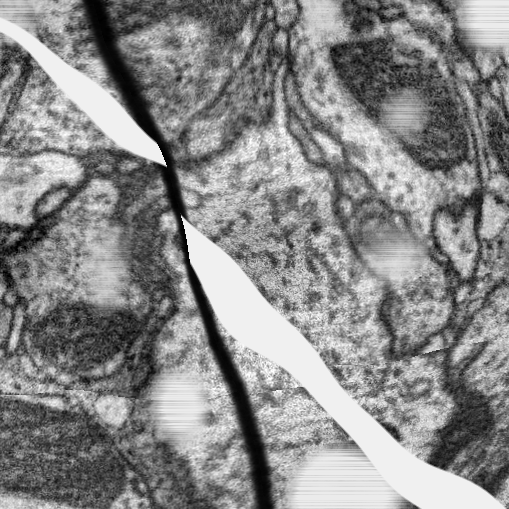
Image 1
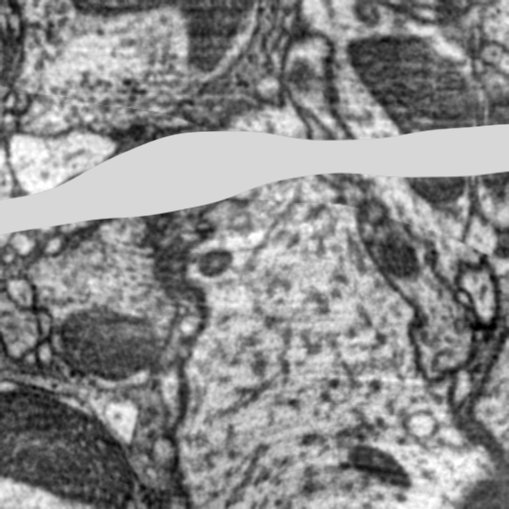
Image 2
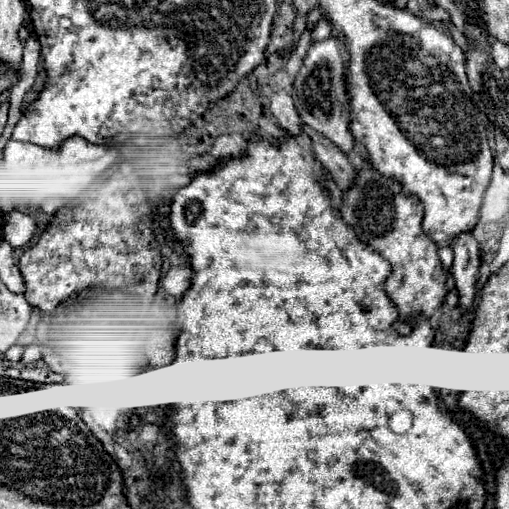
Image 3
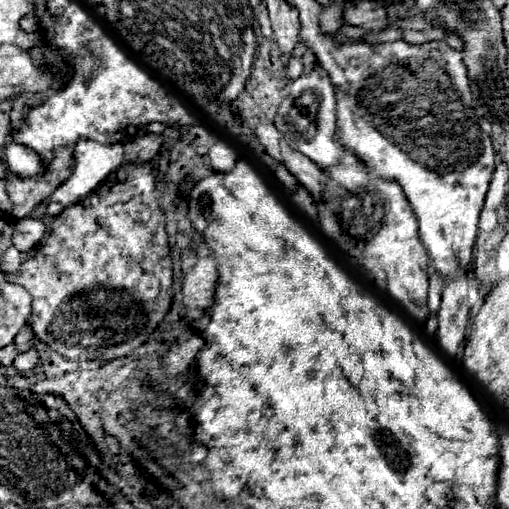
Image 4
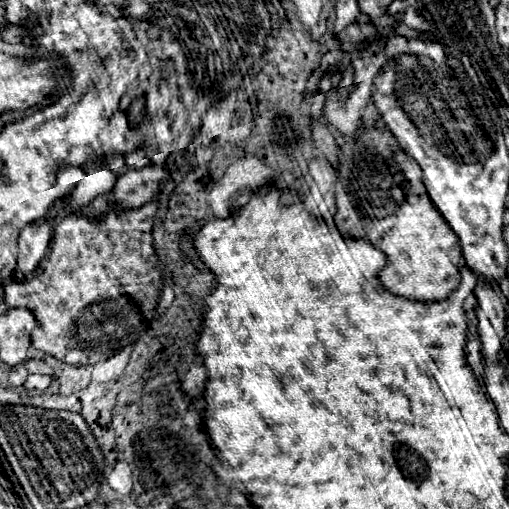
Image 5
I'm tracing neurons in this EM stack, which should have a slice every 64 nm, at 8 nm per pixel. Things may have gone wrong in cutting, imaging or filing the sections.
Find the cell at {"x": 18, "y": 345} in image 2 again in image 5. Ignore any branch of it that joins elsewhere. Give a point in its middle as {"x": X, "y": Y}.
{"x": 14, "y": 332}

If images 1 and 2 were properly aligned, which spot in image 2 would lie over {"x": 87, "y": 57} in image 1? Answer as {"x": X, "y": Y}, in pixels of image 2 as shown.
{"x": 54, "y": 43}

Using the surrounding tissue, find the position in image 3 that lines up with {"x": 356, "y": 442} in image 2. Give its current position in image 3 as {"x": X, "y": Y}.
{"x": 347, "y": 452}

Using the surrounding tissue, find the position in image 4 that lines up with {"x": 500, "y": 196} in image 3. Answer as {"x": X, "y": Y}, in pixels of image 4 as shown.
{"x": 497, "y": 204}

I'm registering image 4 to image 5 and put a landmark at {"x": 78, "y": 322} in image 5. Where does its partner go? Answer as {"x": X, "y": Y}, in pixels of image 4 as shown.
{"x": 71, "y": 306}

